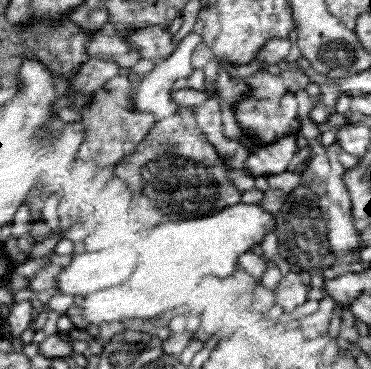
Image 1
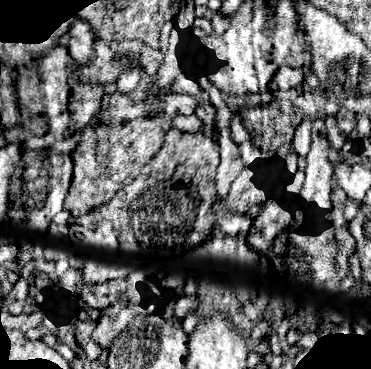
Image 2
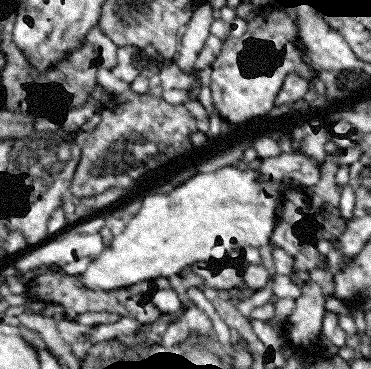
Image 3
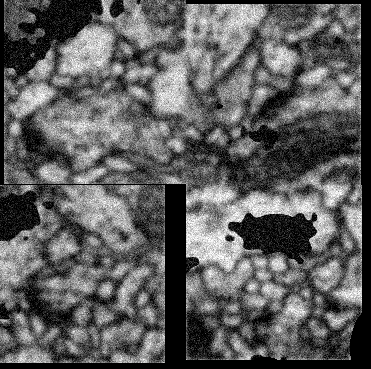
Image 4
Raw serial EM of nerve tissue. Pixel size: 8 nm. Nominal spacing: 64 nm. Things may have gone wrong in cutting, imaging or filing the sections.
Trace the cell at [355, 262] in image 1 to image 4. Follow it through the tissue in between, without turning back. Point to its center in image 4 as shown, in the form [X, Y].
[289, 279]

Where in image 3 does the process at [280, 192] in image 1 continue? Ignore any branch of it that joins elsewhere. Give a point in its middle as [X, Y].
[293, 166]

